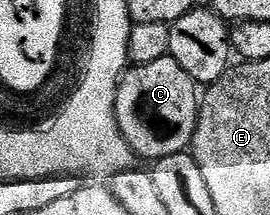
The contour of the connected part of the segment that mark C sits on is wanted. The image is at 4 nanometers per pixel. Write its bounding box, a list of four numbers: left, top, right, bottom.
[116,55,200,162]

